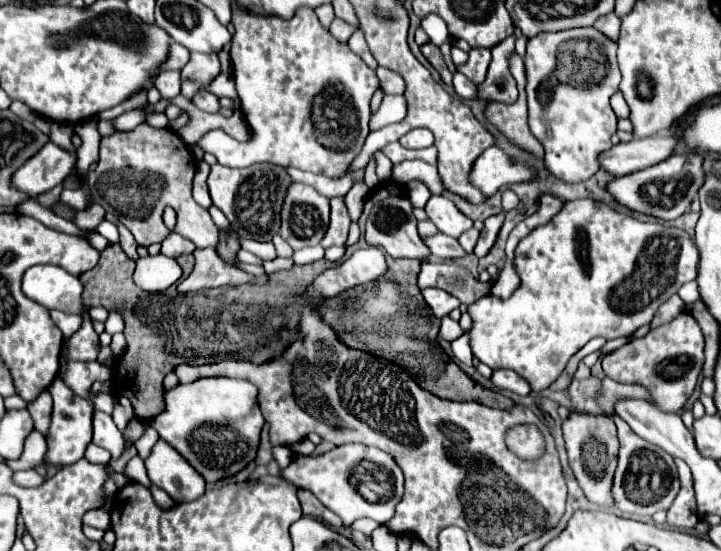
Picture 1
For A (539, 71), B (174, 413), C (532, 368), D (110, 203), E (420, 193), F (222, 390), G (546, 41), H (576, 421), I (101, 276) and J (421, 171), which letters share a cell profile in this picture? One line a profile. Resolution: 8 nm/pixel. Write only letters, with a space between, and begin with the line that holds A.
A G
B F
C
D
E
H
I
J

